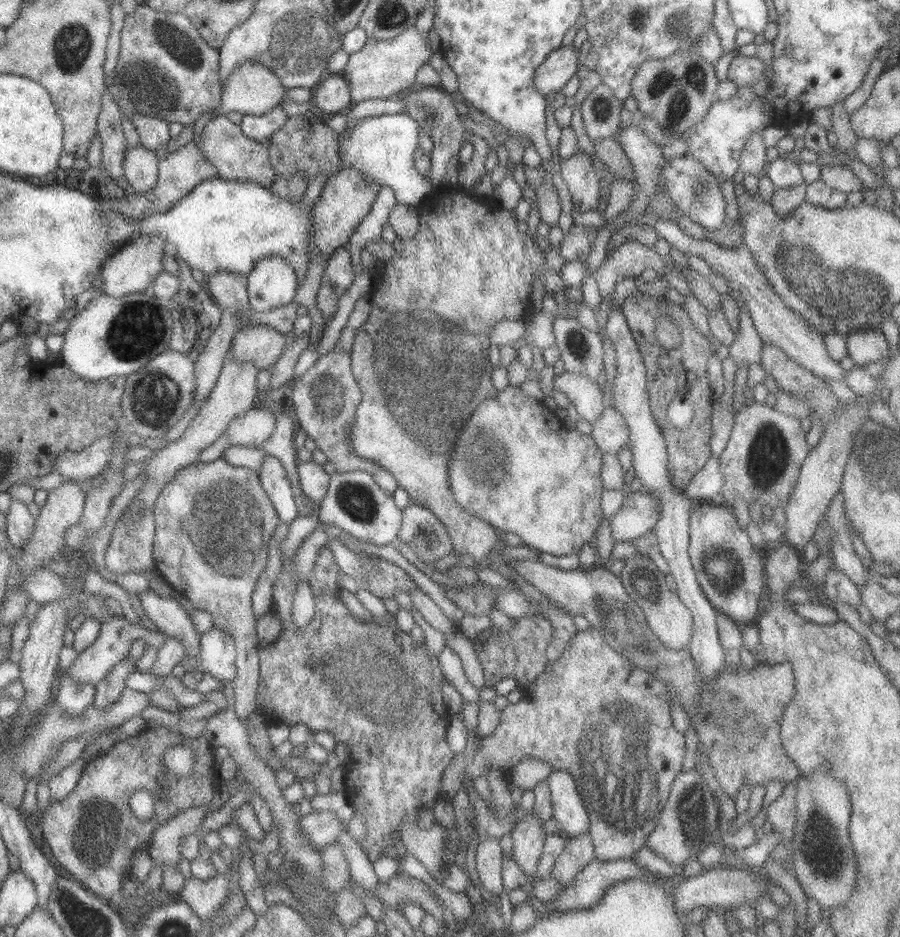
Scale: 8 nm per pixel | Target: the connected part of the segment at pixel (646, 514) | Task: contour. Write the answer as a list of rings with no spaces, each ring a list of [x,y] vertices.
[[[643,490],[628,492],[621,505],[613,516],[607,518],[613,544],[631,544],[652,531],[659,517],[659,503],[651,493]]]

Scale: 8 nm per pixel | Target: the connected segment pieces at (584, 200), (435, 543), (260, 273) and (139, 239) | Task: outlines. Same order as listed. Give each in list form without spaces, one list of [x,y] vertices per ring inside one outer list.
[[[577,150],[569,158],[561,159],[560,173],[572,212],[595,211],[599,206],[601,188],[589,155]]]
[[[407,504],[401,510],[397,540],[407,544],[415,556],[425,564],[435,563],[439,558],[452,554],[452,548],[439,520],[417,504]]]
[[[279,256],[259,260],[246,276],[246,293],[251,312],[269,312],[292,302],[295,294],[295,270]]]
[[[140,234],[115,250],[101,268],[100,292],[105,296],[123,298],[127,294],[144,292],[148,284],[163,272],[161,257],[165,244],[156,234]]]

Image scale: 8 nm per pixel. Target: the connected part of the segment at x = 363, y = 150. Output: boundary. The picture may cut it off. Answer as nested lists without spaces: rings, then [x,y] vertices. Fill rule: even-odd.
[[[408,115],[371,116],[339,135],[336,152],[342,168],[357,168],[366,180],[390,188],[397,204],[416,208],[434,190],[430,180],[419,174],[413,164],[418,139],[419,126]]]

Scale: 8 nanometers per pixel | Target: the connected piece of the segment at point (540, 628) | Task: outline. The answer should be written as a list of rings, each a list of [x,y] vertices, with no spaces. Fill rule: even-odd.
[[[523,616],[513,619],[512,627],[506,631],[493,632],[491,627],[485,628],[471,639],[472,647],[485,676],[485,686],[494,686],[498,680],[509,677],[516,682],[517,688],[525,689],[534,682],[534,678],[543,672],[546,662],[545,647],[549,640],[551,629],[549,623],[541,616]]]

